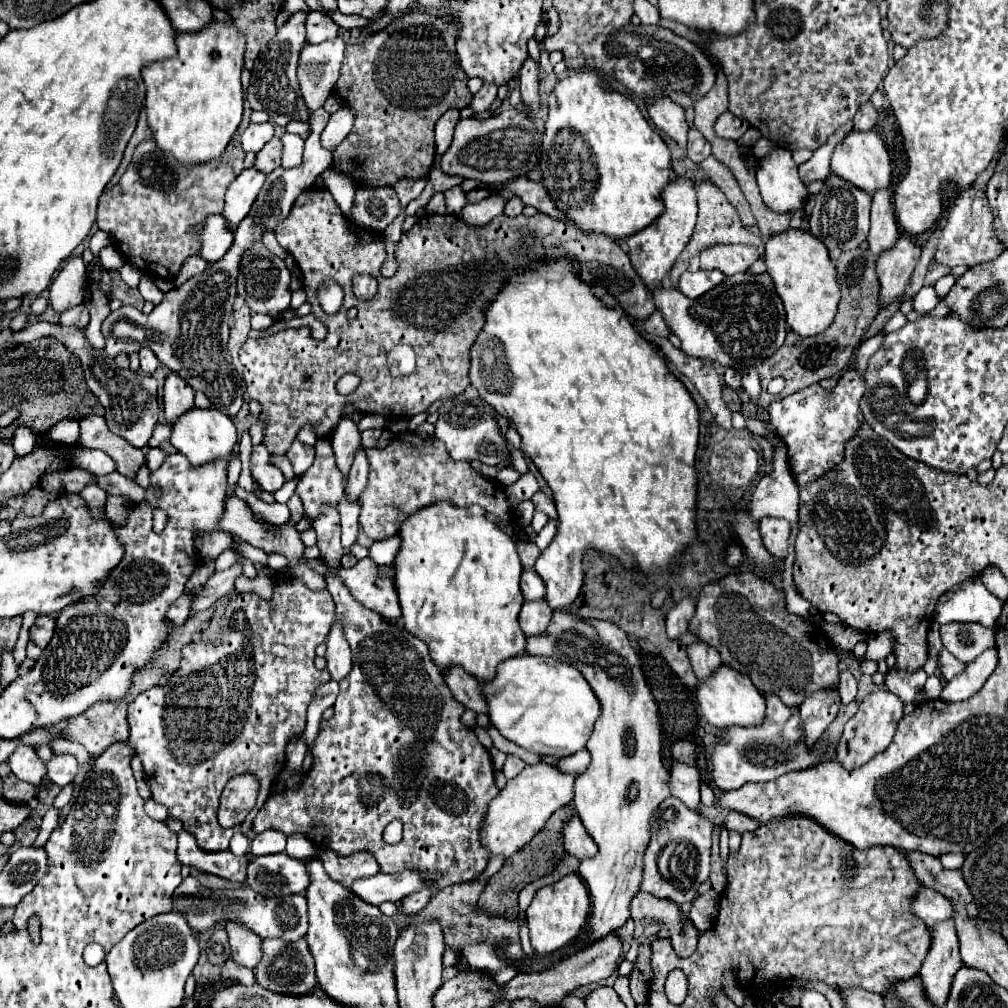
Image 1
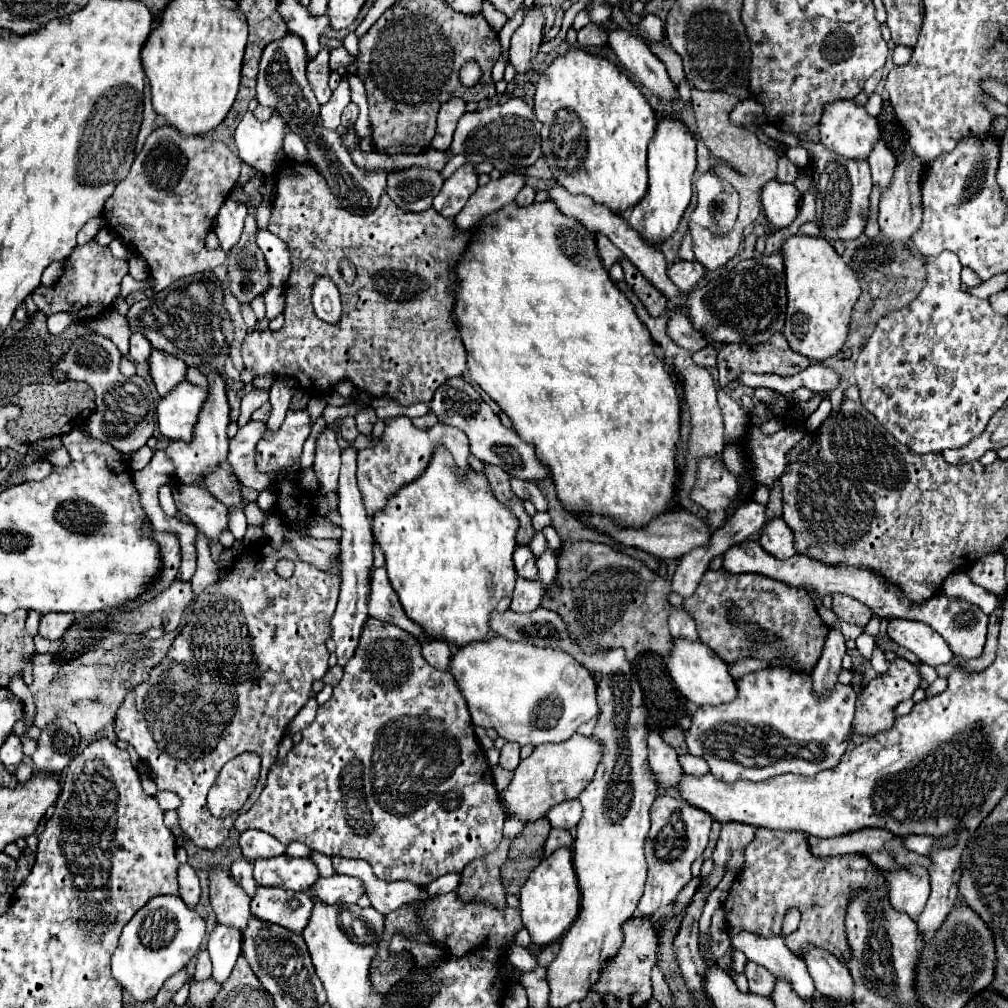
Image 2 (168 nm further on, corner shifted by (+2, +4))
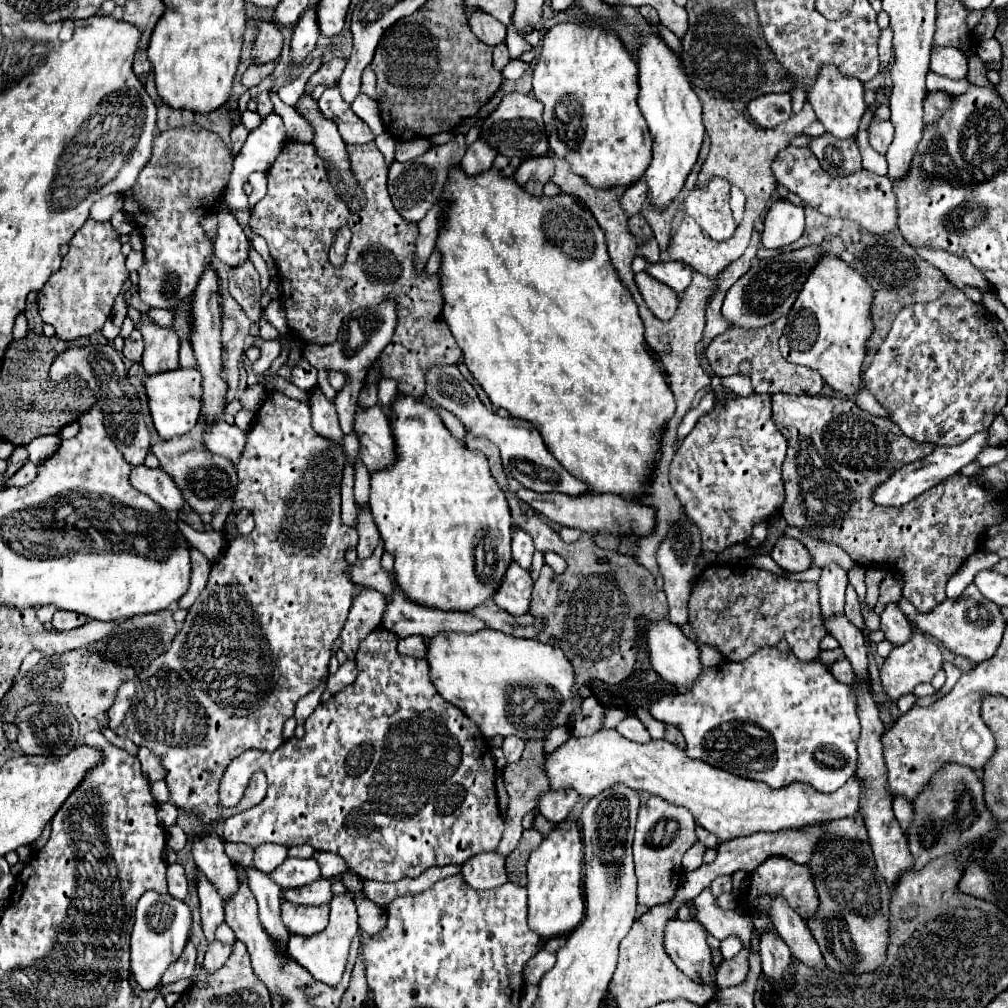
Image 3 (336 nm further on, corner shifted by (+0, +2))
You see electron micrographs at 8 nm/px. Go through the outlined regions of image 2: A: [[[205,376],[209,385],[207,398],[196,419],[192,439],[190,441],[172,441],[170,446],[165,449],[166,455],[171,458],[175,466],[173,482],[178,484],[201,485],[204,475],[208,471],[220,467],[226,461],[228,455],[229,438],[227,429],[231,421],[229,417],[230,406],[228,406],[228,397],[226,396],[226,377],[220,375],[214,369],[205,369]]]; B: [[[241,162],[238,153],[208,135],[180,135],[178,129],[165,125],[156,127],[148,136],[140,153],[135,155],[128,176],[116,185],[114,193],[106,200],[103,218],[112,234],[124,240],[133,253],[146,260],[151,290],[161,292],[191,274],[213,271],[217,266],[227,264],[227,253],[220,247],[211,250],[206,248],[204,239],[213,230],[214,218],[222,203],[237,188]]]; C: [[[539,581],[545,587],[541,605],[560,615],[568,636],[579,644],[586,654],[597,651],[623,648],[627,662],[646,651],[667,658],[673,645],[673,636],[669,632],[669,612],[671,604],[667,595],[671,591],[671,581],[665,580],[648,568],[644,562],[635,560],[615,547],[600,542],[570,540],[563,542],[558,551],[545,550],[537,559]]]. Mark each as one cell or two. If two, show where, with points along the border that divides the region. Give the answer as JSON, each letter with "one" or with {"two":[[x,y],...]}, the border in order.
{"A":"one","B":"one","C":{"two":[[557,551],[555,579],[545,587]]}}

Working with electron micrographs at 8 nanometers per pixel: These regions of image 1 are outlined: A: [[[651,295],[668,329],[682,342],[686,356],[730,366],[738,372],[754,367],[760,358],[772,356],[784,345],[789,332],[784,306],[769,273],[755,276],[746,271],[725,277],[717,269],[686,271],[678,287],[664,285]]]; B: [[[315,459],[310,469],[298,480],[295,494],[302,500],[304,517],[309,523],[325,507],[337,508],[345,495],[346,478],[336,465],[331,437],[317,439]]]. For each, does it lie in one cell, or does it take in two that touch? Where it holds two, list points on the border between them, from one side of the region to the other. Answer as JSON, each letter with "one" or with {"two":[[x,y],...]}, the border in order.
{"A":{"two":[[725,277],[716,287],[694,298],[690,298],[677,288]]},"B":"one"}

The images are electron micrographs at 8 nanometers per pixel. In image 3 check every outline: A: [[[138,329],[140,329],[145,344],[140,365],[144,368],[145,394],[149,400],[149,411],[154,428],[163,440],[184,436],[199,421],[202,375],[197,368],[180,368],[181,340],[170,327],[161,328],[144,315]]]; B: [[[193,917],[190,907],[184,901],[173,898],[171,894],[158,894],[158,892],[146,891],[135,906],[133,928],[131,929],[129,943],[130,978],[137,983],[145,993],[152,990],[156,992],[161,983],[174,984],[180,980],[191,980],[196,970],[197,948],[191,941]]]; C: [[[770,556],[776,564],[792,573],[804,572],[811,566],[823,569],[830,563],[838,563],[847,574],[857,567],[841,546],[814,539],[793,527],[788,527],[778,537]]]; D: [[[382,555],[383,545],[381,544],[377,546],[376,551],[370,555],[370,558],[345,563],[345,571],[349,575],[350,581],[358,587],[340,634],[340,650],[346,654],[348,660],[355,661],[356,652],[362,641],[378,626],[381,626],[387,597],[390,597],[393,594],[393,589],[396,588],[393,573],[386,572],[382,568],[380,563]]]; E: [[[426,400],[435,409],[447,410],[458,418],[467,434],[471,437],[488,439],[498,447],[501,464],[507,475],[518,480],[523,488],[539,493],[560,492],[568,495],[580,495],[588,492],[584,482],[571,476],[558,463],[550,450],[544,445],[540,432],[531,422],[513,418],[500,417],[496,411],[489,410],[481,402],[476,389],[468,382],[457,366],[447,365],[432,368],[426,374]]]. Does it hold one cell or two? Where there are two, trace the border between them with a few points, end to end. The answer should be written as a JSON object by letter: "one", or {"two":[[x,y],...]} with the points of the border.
{"A":{"two":[[179,367],[162,371],[145,376]]},"B":{"two":[[190,941],[185,945],[181,954],[163,972],[160,978],[161,982]]},"C":{"two":[[785,533],[795,537],[807,549],[811,565]]},"D":{"two":[[358,589],[363,585],[368,585],[377,589],[386,597]]},"E":"one"}

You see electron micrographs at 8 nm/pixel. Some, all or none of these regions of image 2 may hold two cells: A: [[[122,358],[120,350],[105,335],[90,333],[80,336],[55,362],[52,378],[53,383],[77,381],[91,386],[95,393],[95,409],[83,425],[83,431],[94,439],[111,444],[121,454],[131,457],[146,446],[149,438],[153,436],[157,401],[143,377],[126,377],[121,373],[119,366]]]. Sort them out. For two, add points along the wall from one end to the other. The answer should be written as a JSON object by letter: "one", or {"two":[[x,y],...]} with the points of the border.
{"A":"one"}

